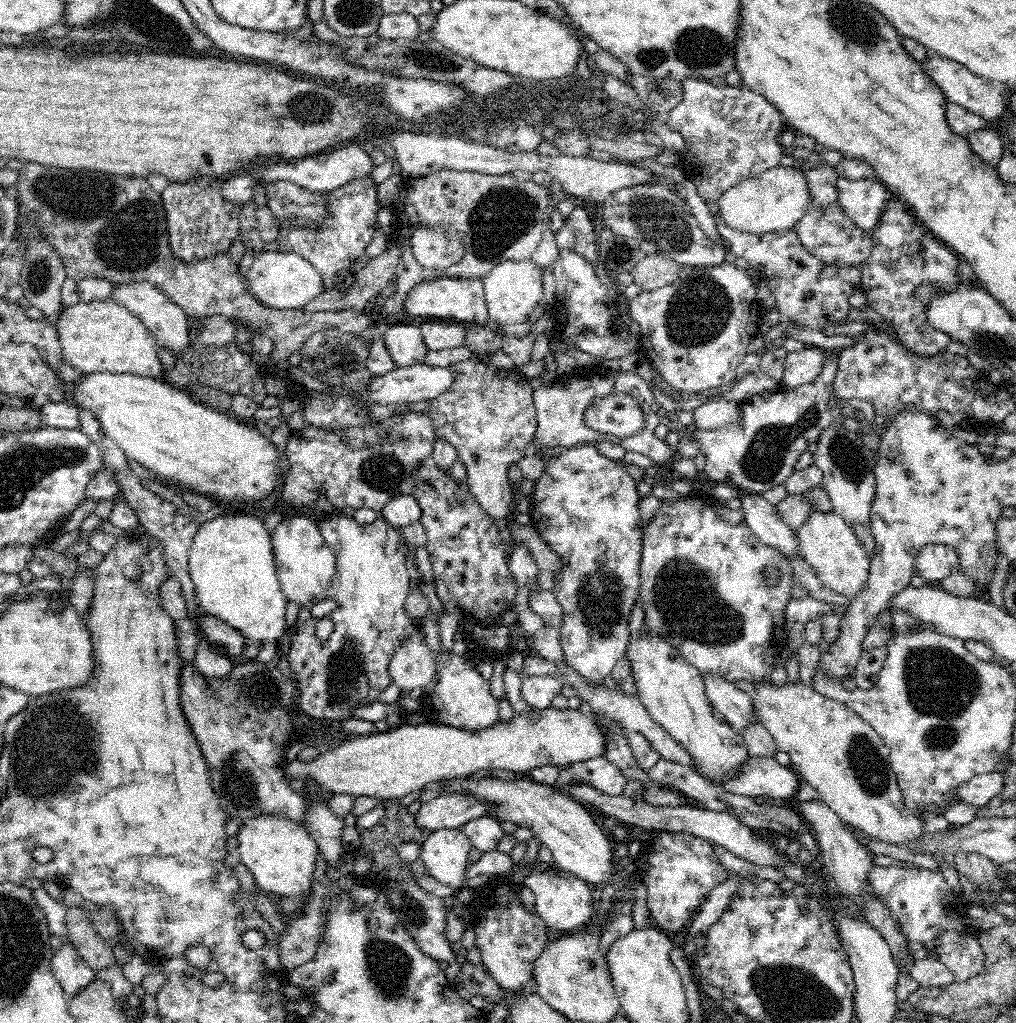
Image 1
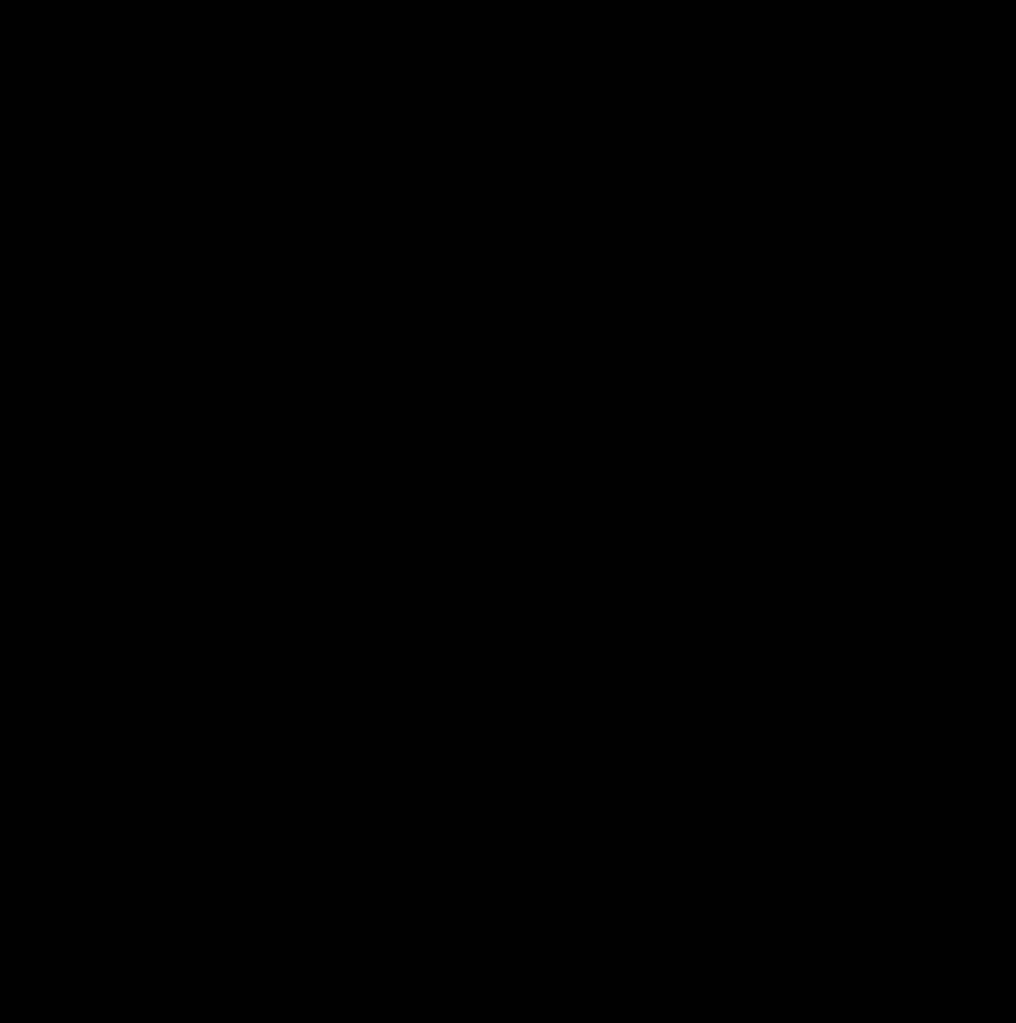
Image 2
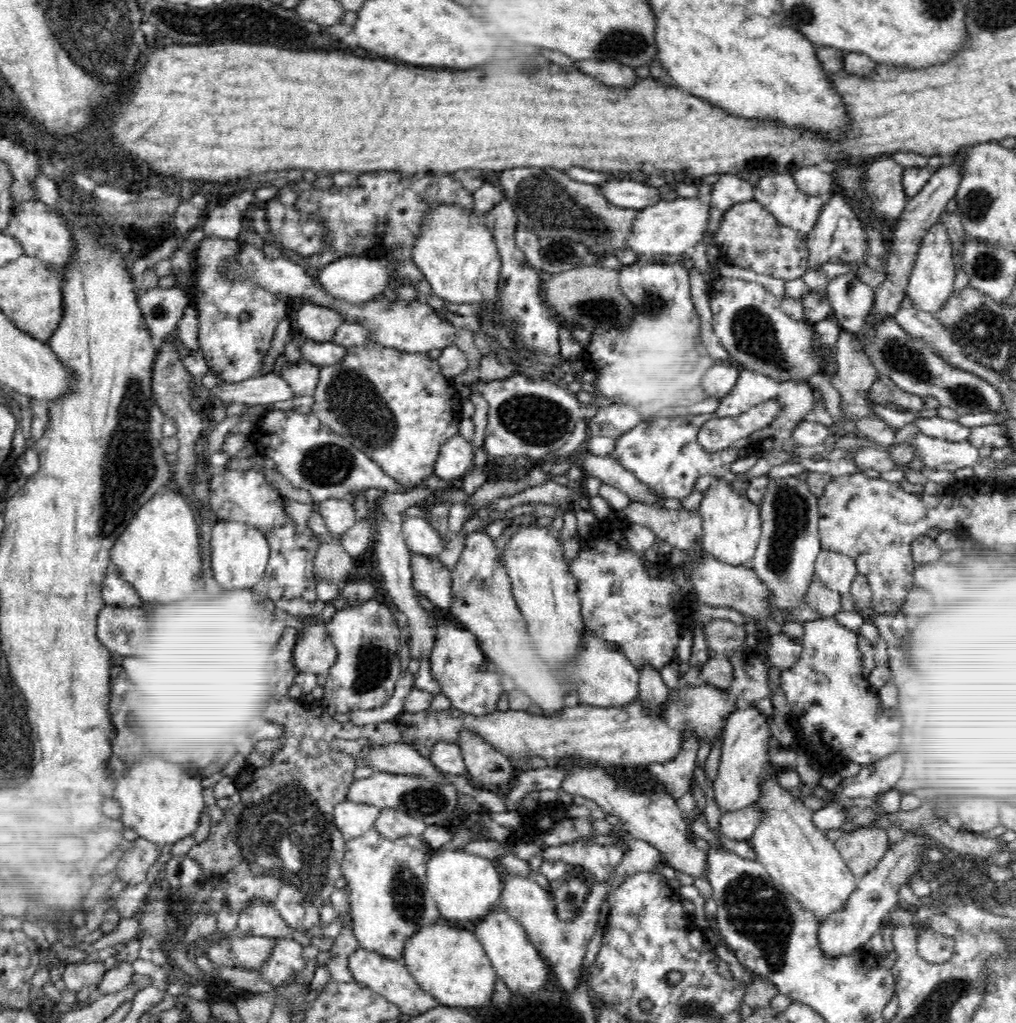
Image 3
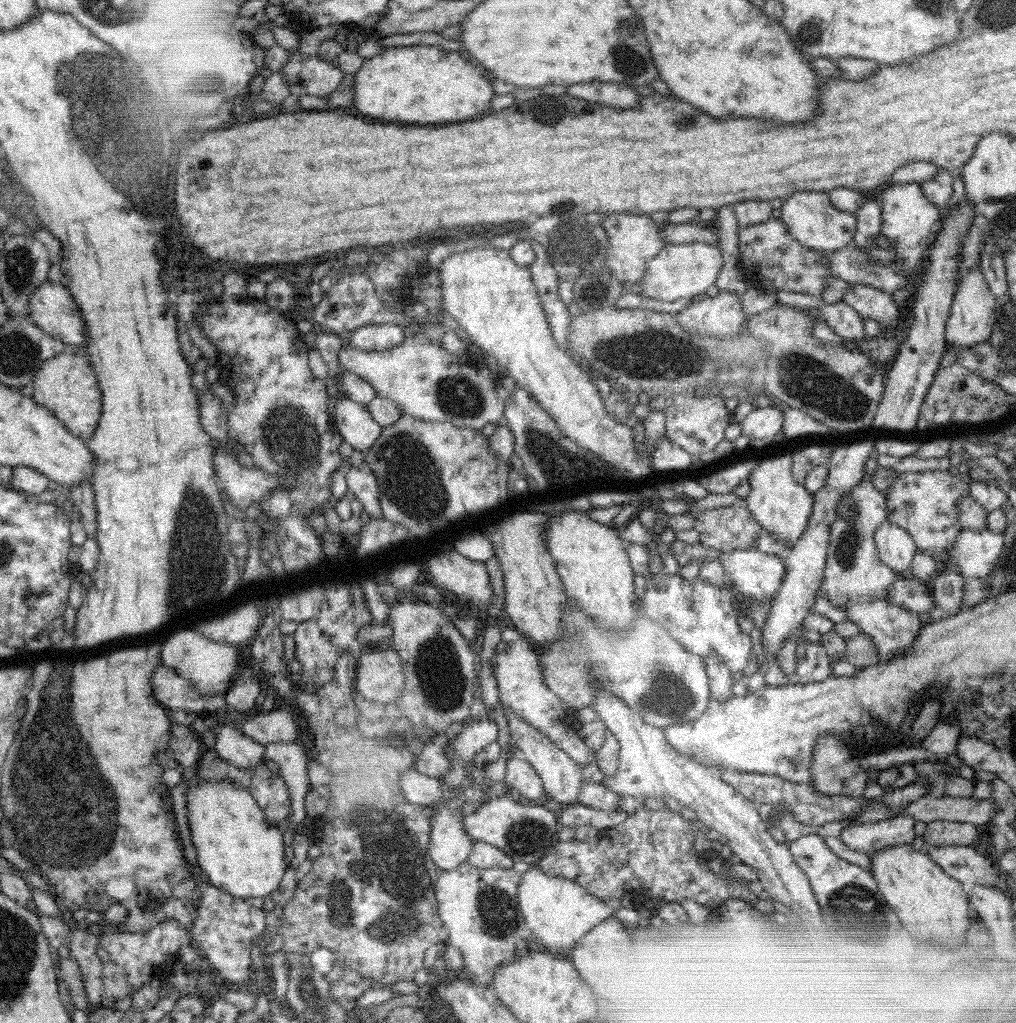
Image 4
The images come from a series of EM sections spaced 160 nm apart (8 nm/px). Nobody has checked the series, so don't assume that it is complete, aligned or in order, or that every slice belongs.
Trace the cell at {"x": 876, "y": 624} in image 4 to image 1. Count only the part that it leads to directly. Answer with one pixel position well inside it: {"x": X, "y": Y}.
{"x": 946, "y": 715}

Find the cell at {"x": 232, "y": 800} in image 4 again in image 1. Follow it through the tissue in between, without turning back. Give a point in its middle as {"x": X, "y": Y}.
{"x": 281, "y": 854}

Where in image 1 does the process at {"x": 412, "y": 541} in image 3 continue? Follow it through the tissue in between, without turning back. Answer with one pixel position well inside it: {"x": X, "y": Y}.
{"x": 523, "y": 568}

